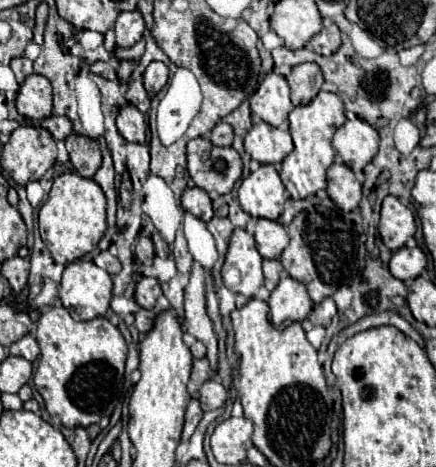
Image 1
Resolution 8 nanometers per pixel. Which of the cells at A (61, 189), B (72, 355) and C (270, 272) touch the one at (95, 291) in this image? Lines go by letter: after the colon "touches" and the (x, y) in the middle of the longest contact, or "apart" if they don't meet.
A: touches (73, 261)
B: touches (78, 320)
C: apart

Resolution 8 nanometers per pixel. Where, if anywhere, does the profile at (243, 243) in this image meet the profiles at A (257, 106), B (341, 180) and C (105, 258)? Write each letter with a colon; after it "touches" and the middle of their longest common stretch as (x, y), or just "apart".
A: apart
B: apart
C: apart

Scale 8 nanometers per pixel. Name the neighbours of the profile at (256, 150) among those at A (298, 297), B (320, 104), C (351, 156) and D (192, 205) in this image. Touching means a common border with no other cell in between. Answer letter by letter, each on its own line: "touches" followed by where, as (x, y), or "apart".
A: apart
B: touches (292, 144)
C: apart
D: apart

